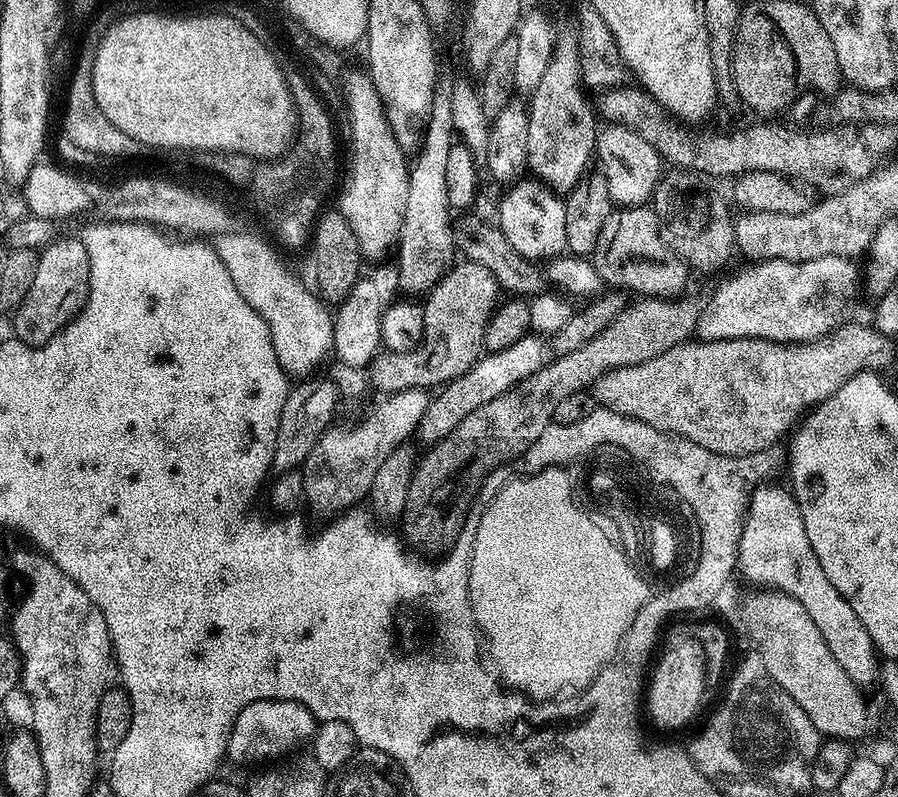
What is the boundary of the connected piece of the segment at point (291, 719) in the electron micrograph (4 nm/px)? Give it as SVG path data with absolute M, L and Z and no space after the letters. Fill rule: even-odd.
M255 700L238 714L230 730L227 759L236 764L252 764L255 760L272 762L287 757L291 748L298 747L303 740L311 741L317 727L316 713L308 704L293 700Z

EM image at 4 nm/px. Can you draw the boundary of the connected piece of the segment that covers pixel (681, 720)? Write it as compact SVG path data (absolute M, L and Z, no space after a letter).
M671 628L667 629L666 639L655 657L646 684L646 712L652 715L653 722L660 728L680 728L690 723L704 700L704 680L709 679L702 642L698 642L689 629L687 632L684 628Z

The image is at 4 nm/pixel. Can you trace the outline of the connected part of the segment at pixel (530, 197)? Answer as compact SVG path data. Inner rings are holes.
M521 178L507 189L500 204L500 232L518 254L533 262L551 262L568 252L563 199L535 178Z

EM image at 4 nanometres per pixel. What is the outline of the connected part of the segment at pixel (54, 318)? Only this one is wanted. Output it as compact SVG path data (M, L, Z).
M75 235L56 240L39 253L34 282L26 290L26 298L17 306L10 323L15 339L37 348L61 332L84 308L90 290L90 258L86 246Z

